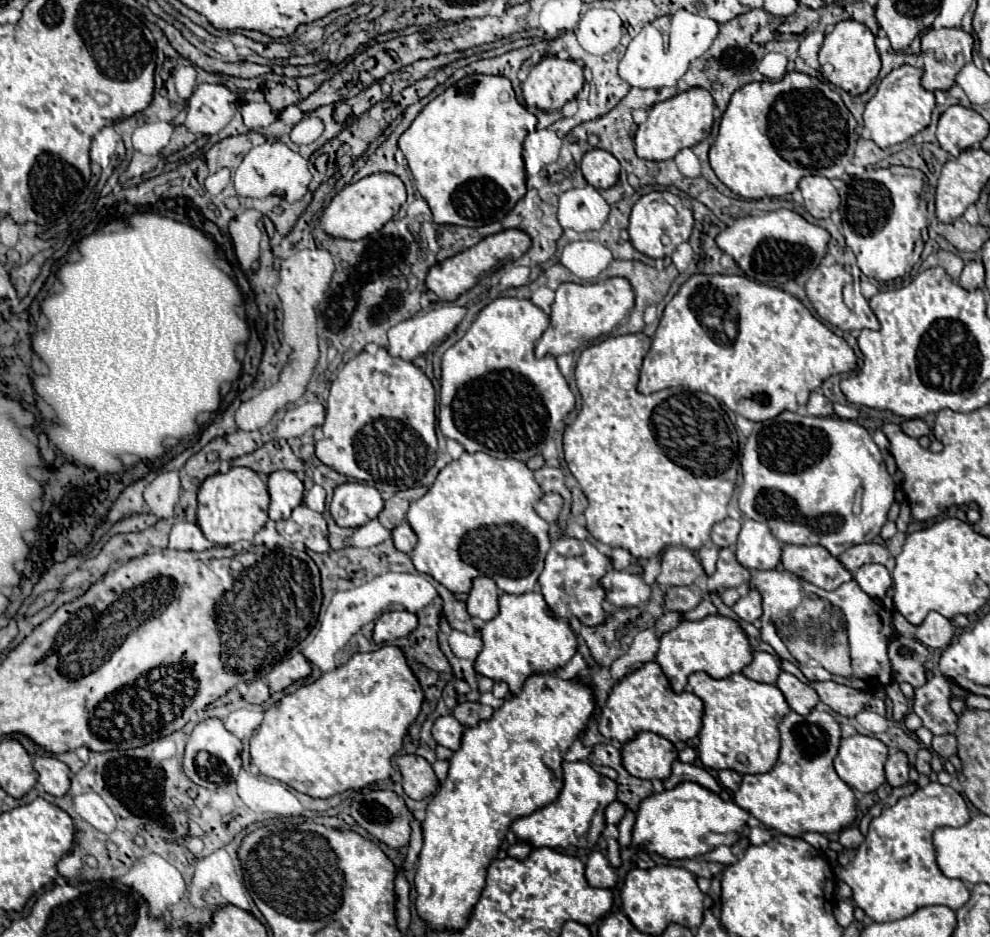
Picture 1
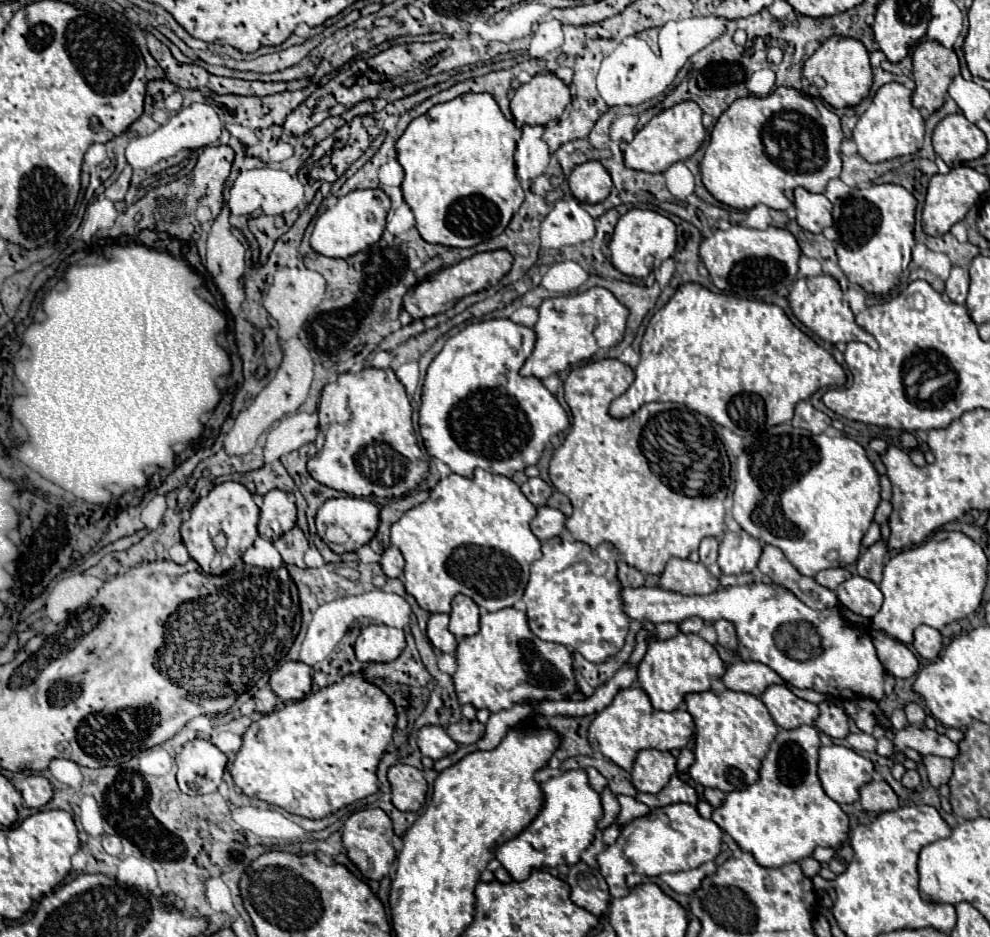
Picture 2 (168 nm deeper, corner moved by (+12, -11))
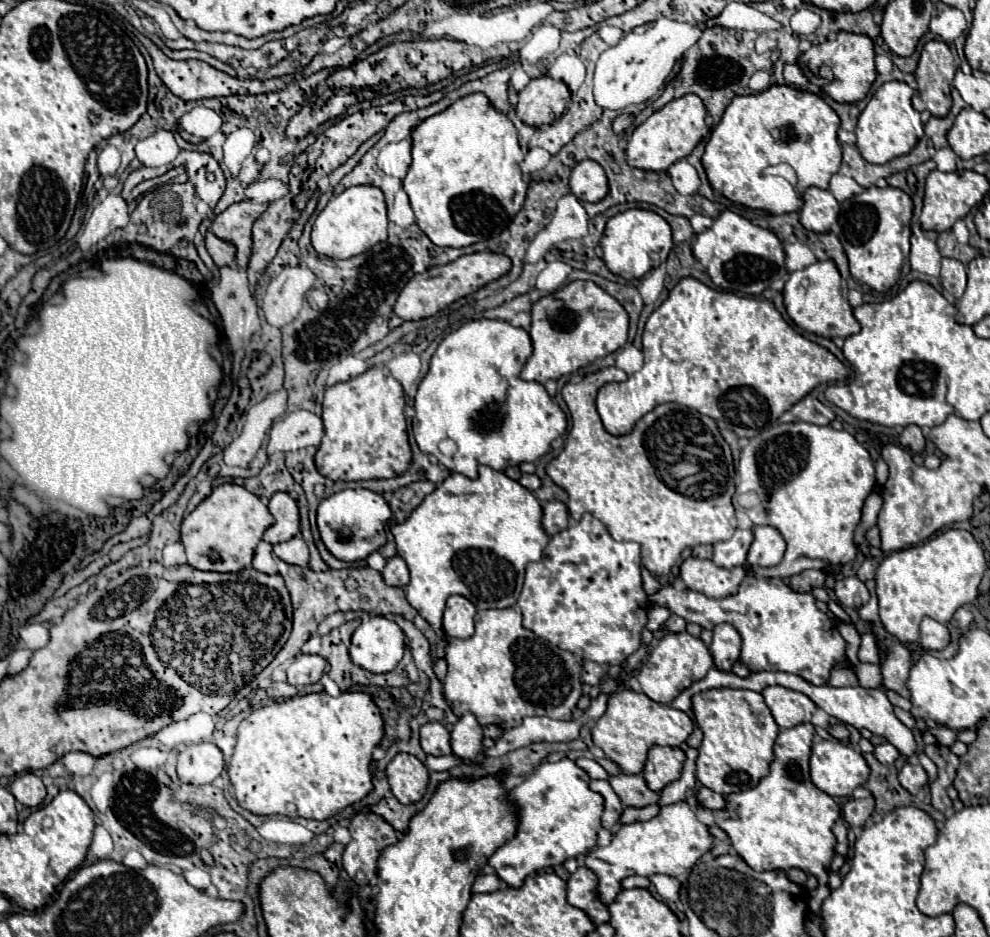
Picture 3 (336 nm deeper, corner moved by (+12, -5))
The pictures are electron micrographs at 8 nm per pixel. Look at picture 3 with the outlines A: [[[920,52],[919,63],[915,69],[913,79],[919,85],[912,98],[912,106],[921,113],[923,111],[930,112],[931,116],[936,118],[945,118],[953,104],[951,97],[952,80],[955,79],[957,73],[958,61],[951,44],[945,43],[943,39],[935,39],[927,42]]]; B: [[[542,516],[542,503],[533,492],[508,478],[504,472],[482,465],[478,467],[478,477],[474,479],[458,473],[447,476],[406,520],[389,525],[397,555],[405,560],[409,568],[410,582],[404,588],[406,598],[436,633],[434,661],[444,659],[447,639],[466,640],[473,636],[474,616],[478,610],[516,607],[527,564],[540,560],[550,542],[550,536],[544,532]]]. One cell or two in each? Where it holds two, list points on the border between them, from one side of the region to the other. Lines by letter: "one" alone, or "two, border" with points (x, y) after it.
A: one
B: two, border (478, 609), (462, 595), (451, 595), (445, 601), (440, 623), (443, 634), (447, 638)

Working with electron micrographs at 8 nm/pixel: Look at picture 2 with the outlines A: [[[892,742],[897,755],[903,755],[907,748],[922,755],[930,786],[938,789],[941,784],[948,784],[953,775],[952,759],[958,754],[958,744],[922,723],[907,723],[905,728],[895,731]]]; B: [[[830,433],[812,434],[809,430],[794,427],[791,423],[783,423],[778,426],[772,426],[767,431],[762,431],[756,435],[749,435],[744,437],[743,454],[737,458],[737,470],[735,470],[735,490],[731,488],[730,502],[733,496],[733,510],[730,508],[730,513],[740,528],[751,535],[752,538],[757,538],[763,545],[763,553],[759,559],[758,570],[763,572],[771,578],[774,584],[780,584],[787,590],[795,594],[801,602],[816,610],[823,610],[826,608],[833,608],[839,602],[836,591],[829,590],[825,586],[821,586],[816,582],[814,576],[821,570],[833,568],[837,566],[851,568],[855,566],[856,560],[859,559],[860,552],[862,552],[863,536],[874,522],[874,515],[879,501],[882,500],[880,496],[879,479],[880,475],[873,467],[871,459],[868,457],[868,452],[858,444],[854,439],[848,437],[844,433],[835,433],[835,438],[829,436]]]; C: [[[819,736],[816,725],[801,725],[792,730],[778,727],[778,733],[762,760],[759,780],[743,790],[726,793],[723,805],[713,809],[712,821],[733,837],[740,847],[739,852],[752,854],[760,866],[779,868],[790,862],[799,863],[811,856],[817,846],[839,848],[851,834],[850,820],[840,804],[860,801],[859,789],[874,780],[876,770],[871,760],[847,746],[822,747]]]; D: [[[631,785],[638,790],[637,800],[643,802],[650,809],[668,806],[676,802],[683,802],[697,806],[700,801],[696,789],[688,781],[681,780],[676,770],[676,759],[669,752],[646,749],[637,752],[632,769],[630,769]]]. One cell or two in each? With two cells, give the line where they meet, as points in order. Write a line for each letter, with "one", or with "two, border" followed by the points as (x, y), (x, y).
A: two, border (923, 757), (933, 754), (951, 759)
B: two, border (764, 545), (768, 543), (776, 546), (801, 573), (805, 576), (813, 577)
C: two, border (822, 747), (818, 750), (817, 760), (819, 781), (822, 789), (839, 804)
D: two, border (676, 773), (656, 793), (638, 792)

